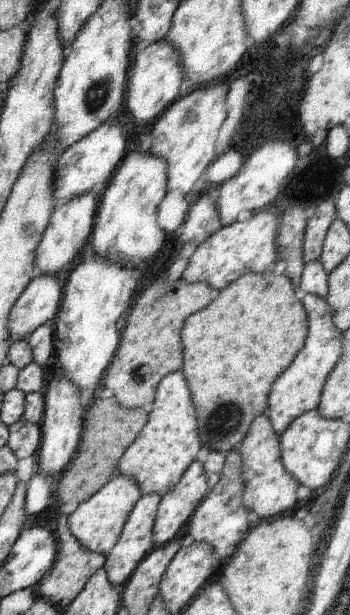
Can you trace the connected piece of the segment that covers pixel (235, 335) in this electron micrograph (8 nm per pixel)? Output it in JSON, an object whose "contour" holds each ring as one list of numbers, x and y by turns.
{"contour":[[270,270,245,274,220,291,211,306,187,318,187,326,183,330,185,356,182,371,187,377,198,410,198,431,205,448,224,456,239,448,255,419,267,414,275,381,294,364,306,346,308,331,308,313,295,293,292,281,285,273,276,275]]}

